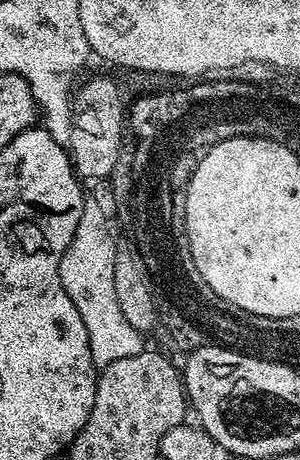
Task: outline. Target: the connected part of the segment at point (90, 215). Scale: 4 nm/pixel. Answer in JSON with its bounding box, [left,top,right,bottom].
[59,200,147,368]

